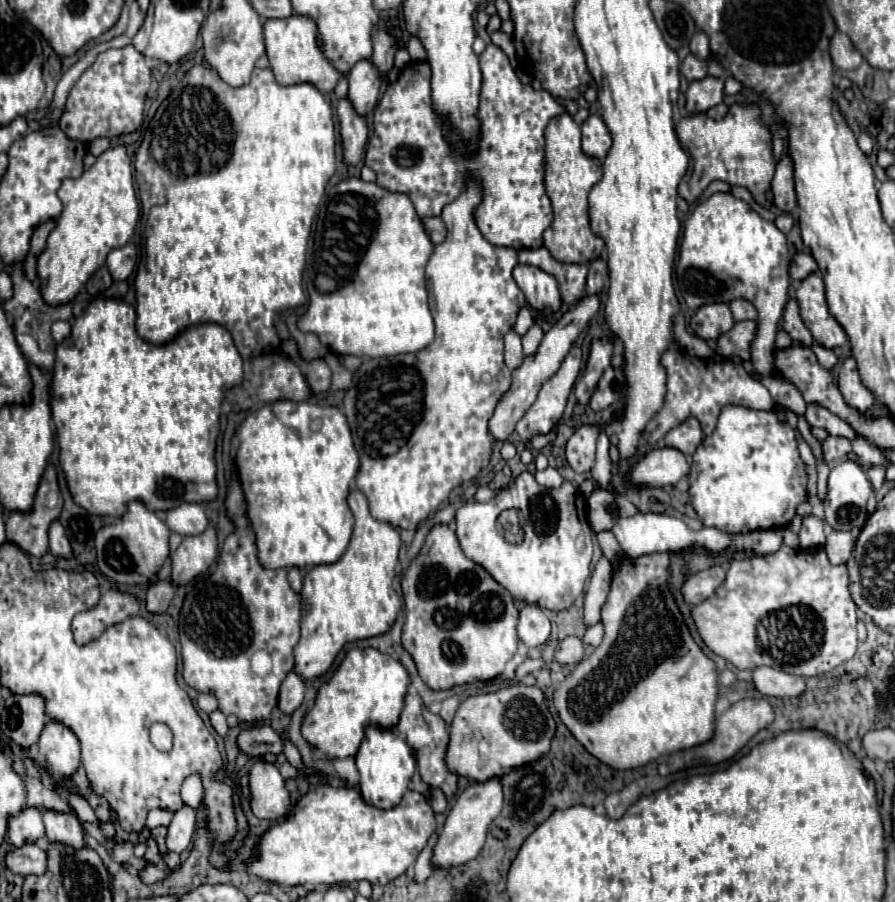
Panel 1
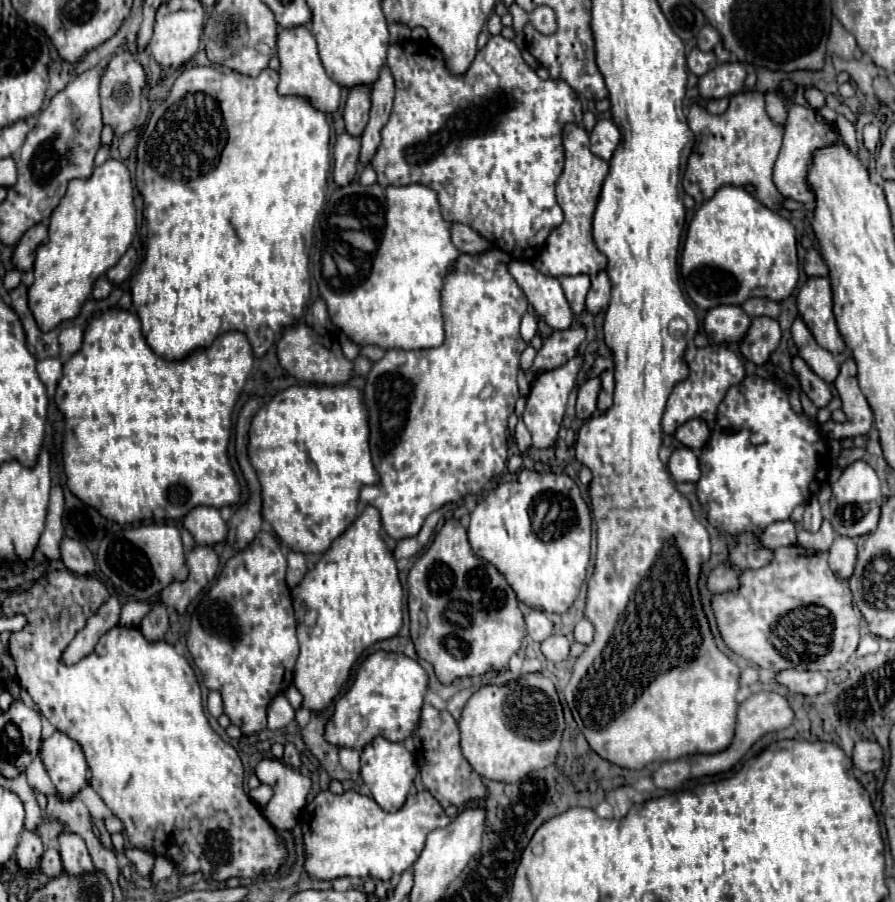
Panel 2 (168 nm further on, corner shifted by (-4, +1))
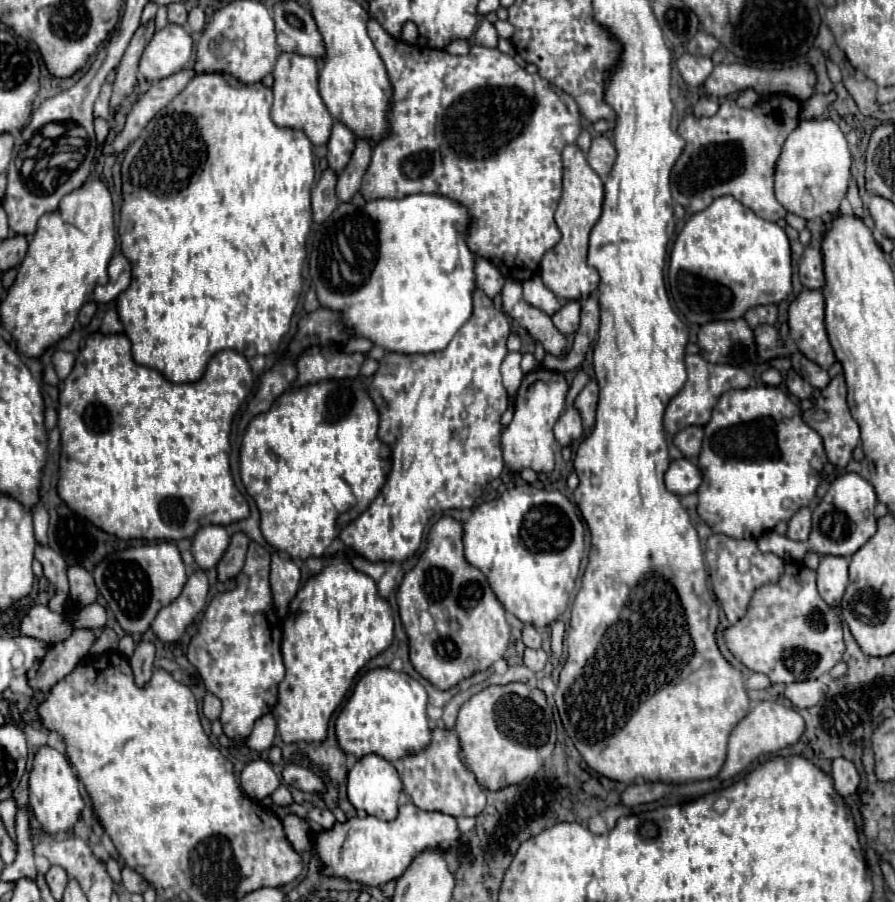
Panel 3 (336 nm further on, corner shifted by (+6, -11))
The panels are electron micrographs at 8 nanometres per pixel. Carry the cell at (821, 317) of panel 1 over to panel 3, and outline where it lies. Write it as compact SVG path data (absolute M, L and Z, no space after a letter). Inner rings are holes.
M802 290L788 308L790 338L812 362L828 370L836 360L824 328L824 296L820 290Z

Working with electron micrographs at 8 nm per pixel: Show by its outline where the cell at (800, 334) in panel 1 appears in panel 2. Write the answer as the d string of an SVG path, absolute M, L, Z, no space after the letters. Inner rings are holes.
M796 318L796 322L792 324L792 338L798 348L800 358L804 358L804 362L808 362L808 366L820 378L824 378L828 384L832 384L840 372L840 364L834 360L834 356L828 350L824 350L816 344L816 340L812 338L812 334L806 328L806 324L802 322L802 318Z

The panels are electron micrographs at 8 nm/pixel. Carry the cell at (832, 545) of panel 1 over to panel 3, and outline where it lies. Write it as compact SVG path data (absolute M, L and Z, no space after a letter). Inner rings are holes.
M822 556L818 566L818 592L830 606L840 606L842 594L848 586L848 558Z

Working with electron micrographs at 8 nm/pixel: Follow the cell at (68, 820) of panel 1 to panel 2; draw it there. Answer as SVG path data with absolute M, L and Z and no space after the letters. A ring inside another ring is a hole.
M72 832L60 834L60 856L66 874L92 874L94 870L88 848L78 834Z

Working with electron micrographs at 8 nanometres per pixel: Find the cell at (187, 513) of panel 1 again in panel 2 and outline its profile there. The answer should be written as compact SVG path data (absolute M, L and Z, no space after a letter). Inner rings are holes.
M198 506L190 510L184 518L184 526L190 530L198 546L214 546L218 542L224 542L228 534L228 526L222 520L218 508L210 506Z

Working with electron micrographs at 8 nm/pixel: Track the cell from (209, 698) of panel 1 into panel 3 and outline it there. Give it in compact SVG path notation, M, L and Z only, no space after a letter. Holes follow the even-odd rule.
M206 694L202 710L204 710L204 716L206 716L210 722L214 722L214 720L218 720L218 716L220 716L222 704L220 704L220 700L218 700L216 696L212 696L212 694Z

